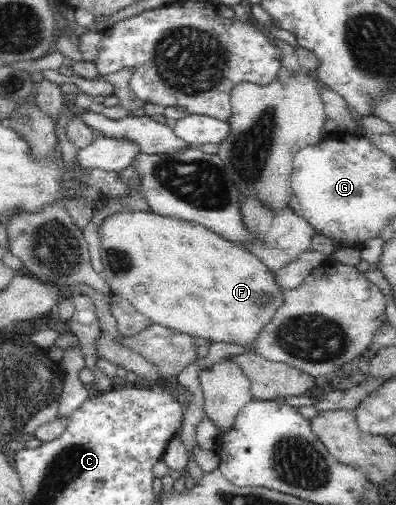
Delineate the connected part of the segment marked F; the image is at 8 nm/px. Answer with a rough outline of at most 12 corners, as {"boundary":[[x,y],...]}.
{"boundary":[[102,220],[103,278],[148,321],[256,342],[282,291],[198,222]]}

